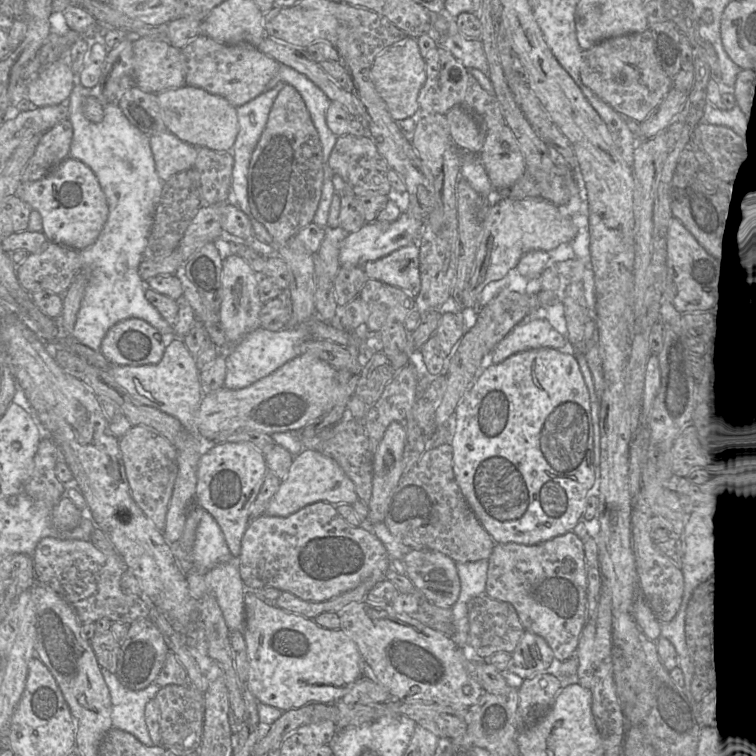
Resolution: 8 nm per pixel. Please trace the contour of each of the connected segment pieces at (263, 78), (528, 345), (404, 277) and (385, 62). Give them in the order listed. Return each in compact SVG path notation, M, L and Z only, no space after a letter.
M203 34L190 41L181 51L186 62L186 84L222 96L234 108L248 103L266 91L266 85L280 68L280 64L276 60L260 52L257 47L247 43L223 44Z
M534 319L515 326L496 345L490 354L490 361L496 364L515 353L543 347L574 352L566 336L555 330L546 319Z
M411 243L362 268L369 279L398 287L413 297L421 290L419 245Z
M408 37L378 55L370 70L371 79L382 99L387 104L391 117L399 124L409 117L418 117L420 105L418 94L426 78L425 58L421 55L417 39Z

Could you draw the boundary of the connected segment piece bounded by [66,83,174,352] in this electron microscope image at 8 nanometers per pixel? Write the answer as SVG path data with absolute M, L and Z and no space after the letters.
M76 83L67 101L66 119L73 127L68 157L83 162L96 175L106 196L108 218L96 241L79 252L82 268L89 271L89 280L71 337L101 352L102 340L109 329L131 318L146 321L167 338L174 338L174 334L172 325L146 299L148 287L139 275L154 209L164 183L156 172L150 137L129 122L117 102L104 102L104 117L100 123L89 121L83 113L83 102L93 92Z

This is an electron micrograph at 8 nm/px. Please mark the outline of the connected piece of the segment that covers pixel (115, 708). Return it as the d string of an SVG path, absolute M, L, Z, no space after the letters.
M101 668L101 672L111 697L112 728L132 734L148 747L154 746L146 726L144 713L146 704L155 697L160 686L152 683L143 690L133 691L120 682L116 673L105 668Z

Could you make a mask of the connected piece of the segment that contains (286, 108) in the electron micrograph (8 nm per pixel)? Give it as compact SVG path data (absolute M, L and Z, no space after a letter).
M287 84L272 105L266 126L251 156L247 175L251 217L265 227L275 247L286 245L298 231L312 223L322 195L323 177L322 148L318 132L302 96L296 88Z

